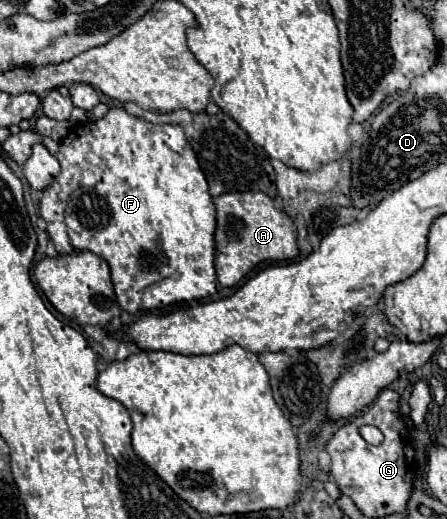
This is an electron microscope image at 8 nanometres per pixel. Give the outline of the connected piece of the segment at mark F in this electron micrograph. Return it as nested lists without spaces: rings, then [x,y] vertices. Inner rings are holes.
[[[110,108],[98,122],[74,126],[72,132],[68,132],[68,136],[60,142],[54,156],[62,170],[60,176],[56,176],[56,180],[42,190],[40,198],[40,216],[46,220],[46,232],[58,254],[88,250],[108,262],[114,292],[122,310],[136,314],[166,308],[176,302],[202,300],[216,294],[216,208],[212,204],[204,172],[180,126],[152,124],[126,114],[124,108]],[[58,192],[64,202],[62,218],[58,218],[56,206]]]

